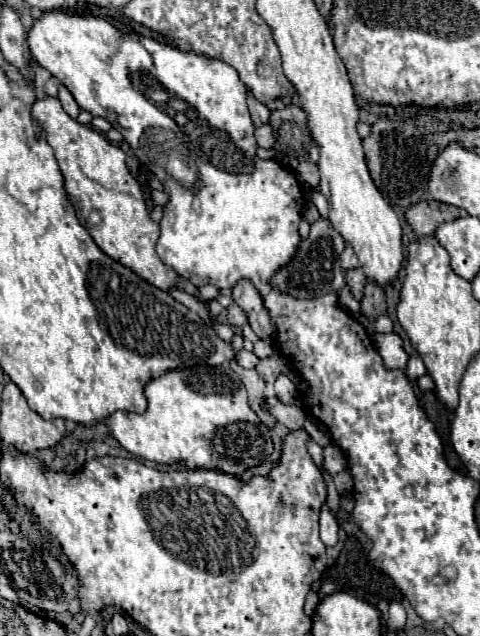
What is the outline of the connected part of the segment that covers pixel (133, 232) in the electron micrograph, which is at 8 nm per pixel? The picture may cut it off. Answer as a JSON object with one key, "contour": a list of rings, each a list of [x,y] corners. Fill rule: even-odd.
{"contour":[[[57,97],[37,99],[33,103],[33,119],[43,127],[45,139],[53,147],[63,175],[67,199],[73,205],[79,223],[89,231],[97,247],[157,289],[169,291],[177,287],[179,275],[169,269],[155,251],[159,225],[149,217],[143,191],[125,165],[125,153],[119,147],[111,145],[107,137],[95,129],[79,125],[75,119],[71,119],[63,111]],[[91,213],[97,213],[93,223]]]}

